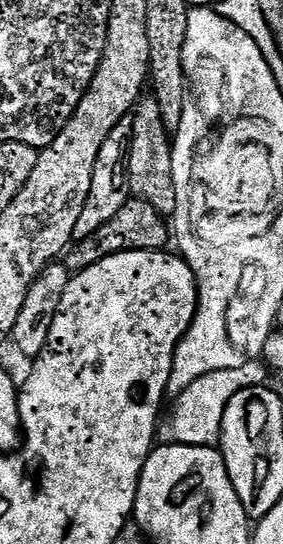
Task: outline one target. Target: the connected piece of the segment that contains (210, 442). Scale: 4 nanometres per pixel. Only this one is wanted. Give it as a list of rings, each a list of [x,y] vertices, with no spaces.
[[[257,360],[244,363],[244,367],[228,367],[228,371],[212,371],[212,375],[196,379],[196,383],[184,387],[184,391],[180,391],[180,395],[169,402],[164,416],[158,422],[157,440],[163,445],[191,445],[209,449],[221,446],[224,411],[228,411],[232,395],[240,395],[240,391],[245,389],[265,386],[266,373],[267,366]]]

